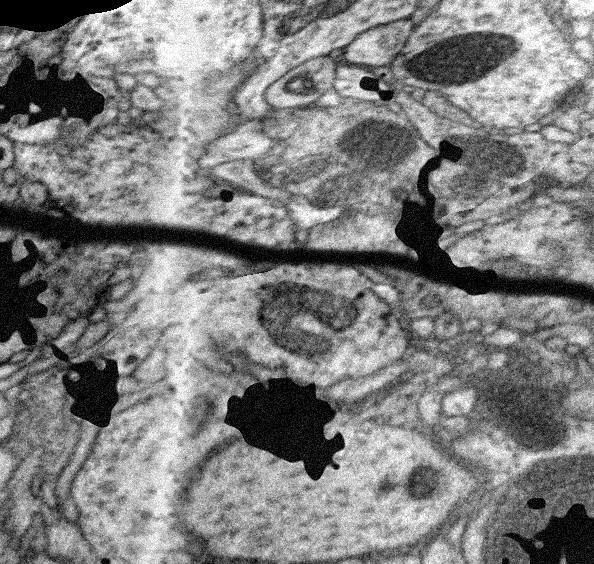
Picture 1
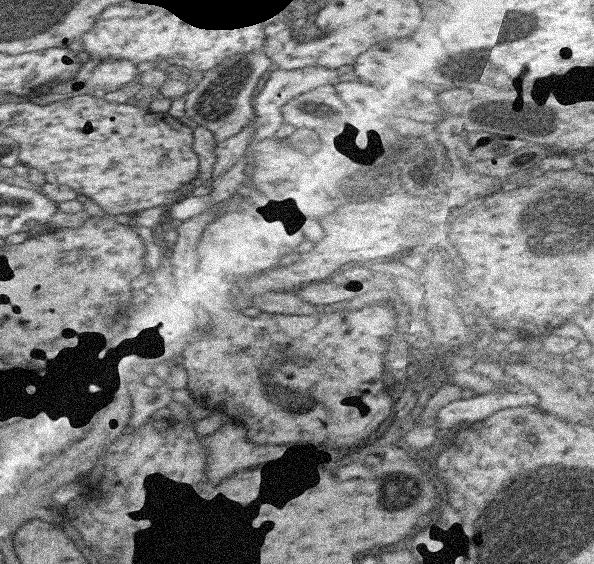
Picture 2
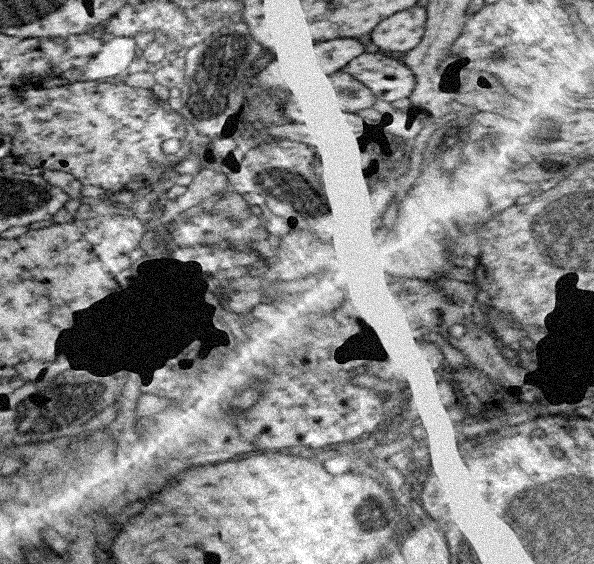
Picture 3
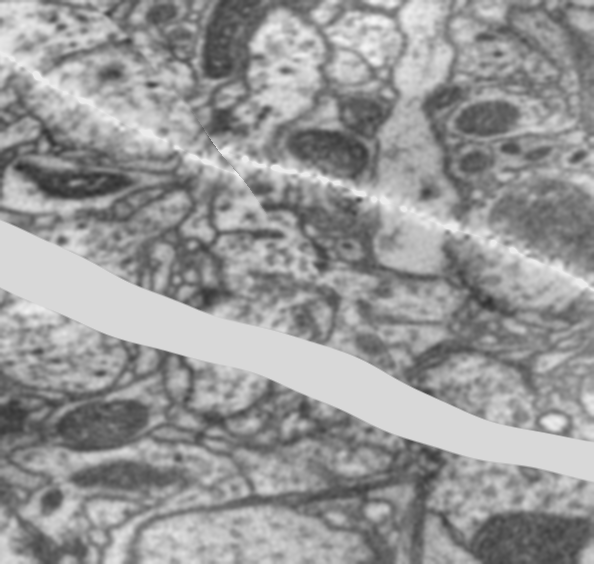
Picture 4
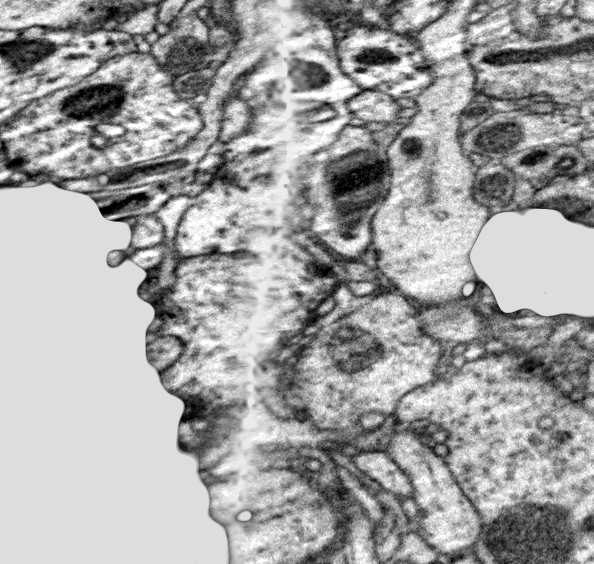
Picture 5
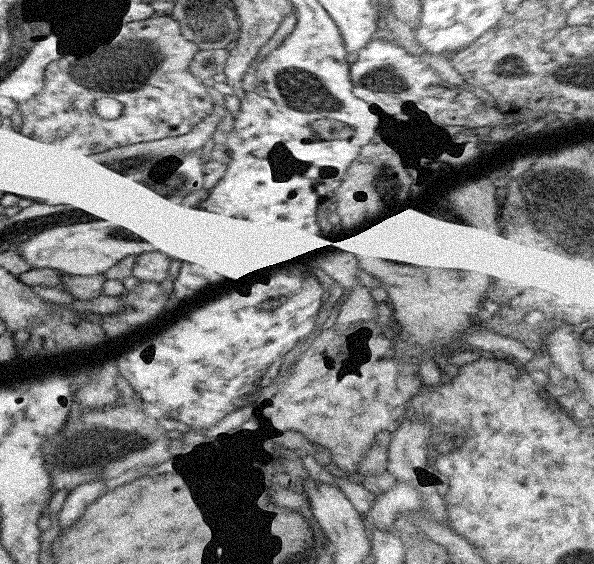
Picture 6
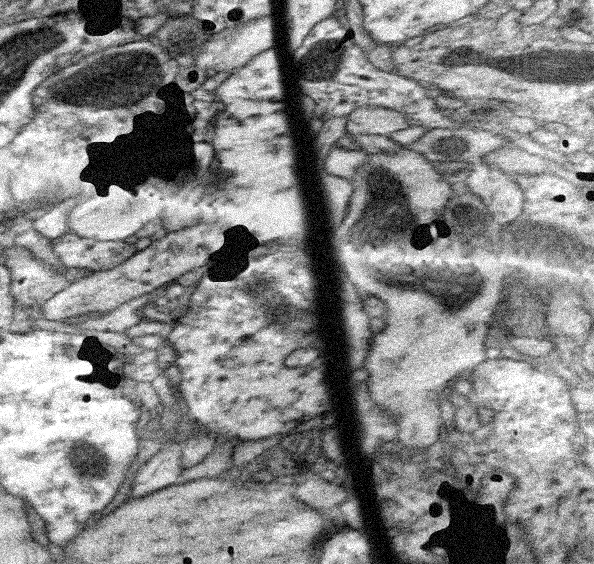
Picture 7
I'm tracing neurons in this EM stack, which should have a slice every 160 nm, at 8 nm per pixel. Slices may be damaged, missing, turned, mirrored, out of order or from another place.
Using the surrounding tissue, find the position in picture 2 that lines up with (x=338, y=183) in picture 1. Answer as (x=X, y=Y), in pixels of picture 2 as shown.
(x=354, y=182)

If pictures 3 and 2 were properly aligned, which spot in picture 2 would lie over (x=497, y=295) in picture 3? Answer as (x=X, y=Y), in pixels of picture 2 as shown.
(x=488, y=282)

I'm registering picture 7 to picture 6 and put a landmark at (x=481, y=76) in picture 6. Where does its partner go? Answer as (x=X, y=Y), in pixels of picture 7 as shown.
(x=418, y=68)

